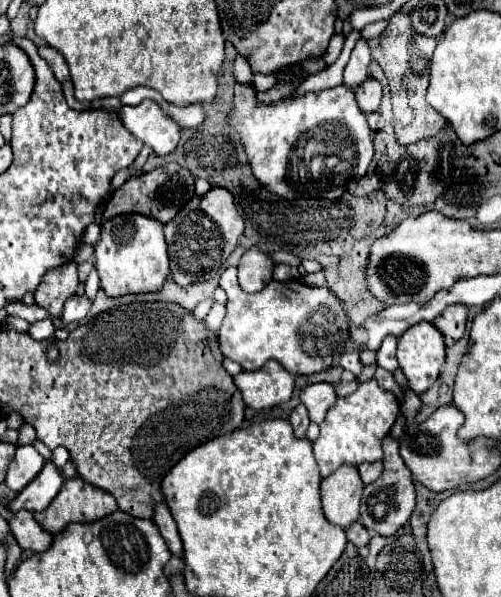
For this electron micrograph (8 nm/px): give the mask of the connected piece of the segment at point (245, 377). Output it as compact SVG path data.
M268 361L258 371L240 371L234 377L234 383L242 393L246 407L266 409L292 397L294 375L286 373L286 369L282 369L282 365L276 361Z

